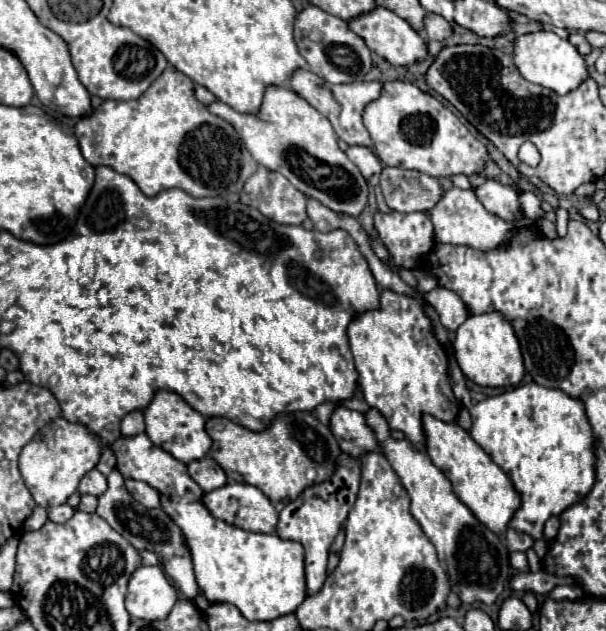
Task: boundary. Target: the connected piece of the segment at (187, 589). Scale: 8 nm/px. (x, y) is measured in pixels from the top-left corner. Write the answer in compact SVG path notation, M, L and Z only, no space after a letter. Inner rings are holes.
M114 469L108 475L108 489L104 495L98 497L98 509L96 513L114 529L118 531L124 539L128 539L138 551L148 549L154 551L160 559L160 565L164 567L166 575L172 577L172 581L176 583L176 587L188 597L194 599L196 595L200 595L200 587L196 583L194 577L194 565L192 565L192 557L190 557L190 549L182 537L180 527L164 513L164 509L146 509L144 505L136 503L128 491L124 491L124 477L120 475L118 469Z

